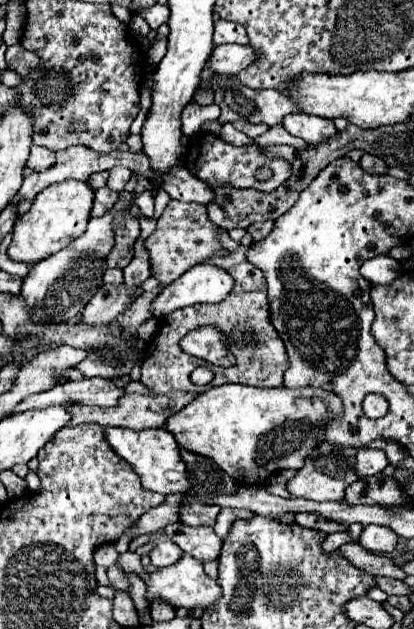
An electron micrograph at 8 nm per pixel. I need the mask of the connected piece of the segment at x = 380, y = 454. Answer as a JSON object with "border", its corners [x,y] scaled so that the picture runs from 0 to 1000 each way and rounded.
{"border":[[[870,714],[860,723],[860,752],[865,758],[889,758],[923,752],[923,746],[937,739],[937,727],[928,717],[913,714]]]}

